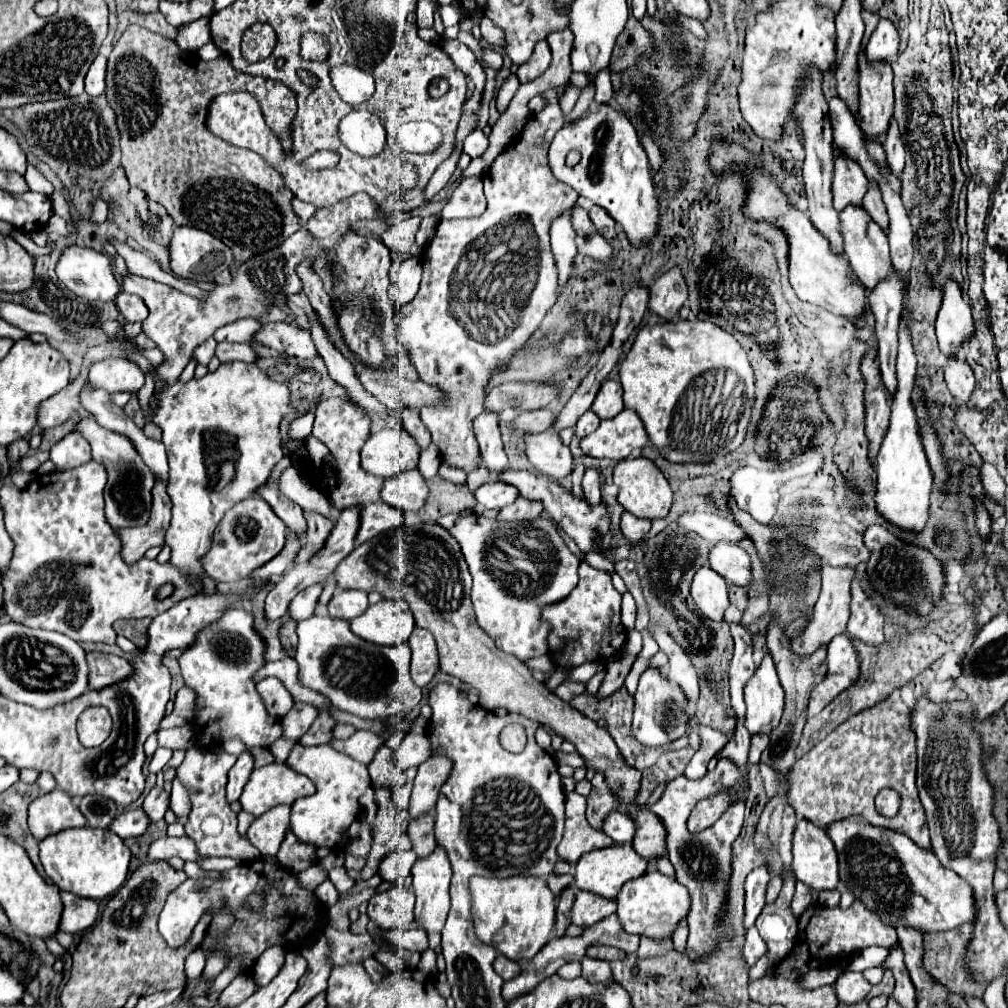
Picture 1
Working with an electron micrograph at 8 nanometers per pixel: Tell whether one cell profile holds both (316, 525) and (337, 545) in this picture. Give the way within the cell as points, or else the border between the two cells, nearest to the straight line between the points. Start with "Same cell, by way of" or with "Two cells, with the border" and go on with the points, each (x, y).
Two cells, with the border (309, 556), (319, 553), (322, 546), (325, 546), (330, 532), (334, 529), (335, 521)

